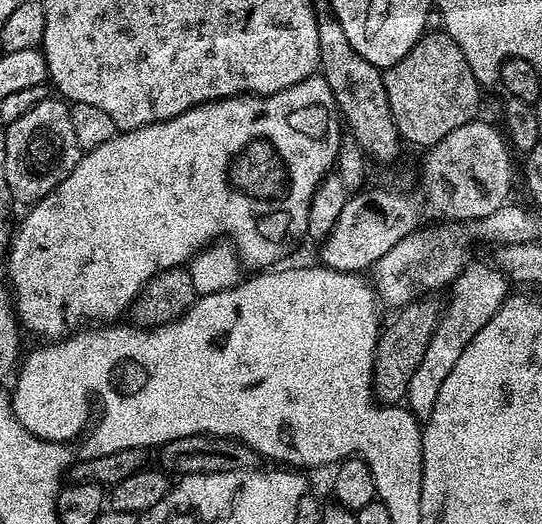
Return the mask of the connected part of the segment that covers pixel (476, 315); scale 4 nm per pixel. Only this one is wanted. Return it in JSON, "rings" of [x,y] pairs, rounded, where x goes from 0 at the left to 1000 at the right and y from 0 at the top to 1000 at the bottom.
{"rings":[[[867,498],[852,515],[841,538],[834,540],[836,563],[828,569],[828,586],[819,586],[814,611],[795,641],[795,656],[788,656],[788,672],[780,687],[773,687],[773,702],[758,716],[758,733],[751,733],[745,765],[753,781],[771,802],[795,794],[795,779],[803,779],[803,761],[810,758],[810,740],[817,740],[817,725],[825,725],[832,702],[839,702],[839,687],[854,679],[854,664],[869,656],[876,634],[913,603],[913,595],[930,580],[941,559],[941,532],[915,506],[895,500]]]}

